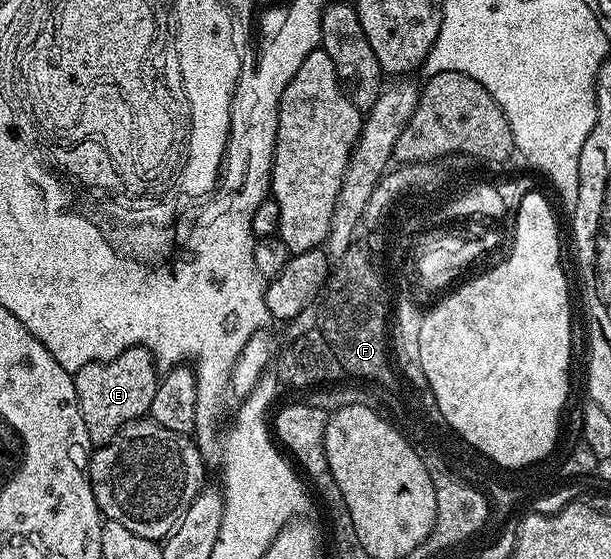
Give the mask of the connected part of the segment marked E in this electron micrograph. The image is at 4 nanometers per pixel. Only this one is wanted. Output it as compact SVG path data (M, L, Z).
M128 348L110 360L96 360L73 373L75 394L87 426L89 443L93 446L110 444L115 434L127 422L140 420L148 413L159 379L159 368L146 348Z

